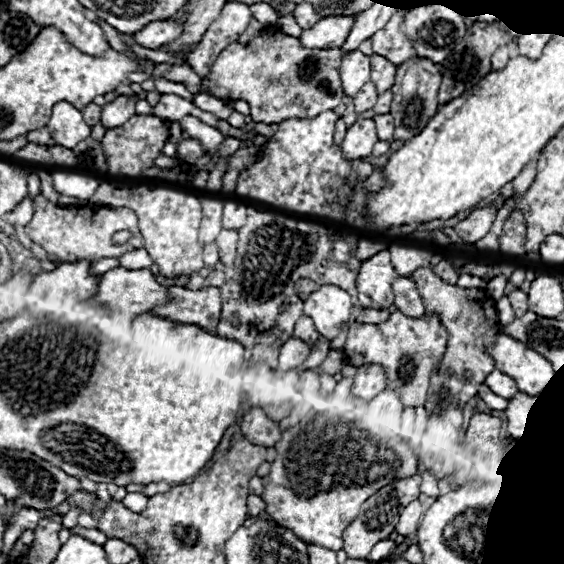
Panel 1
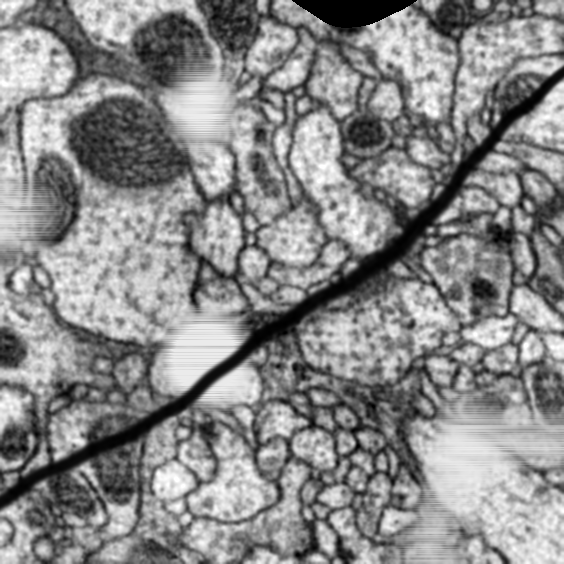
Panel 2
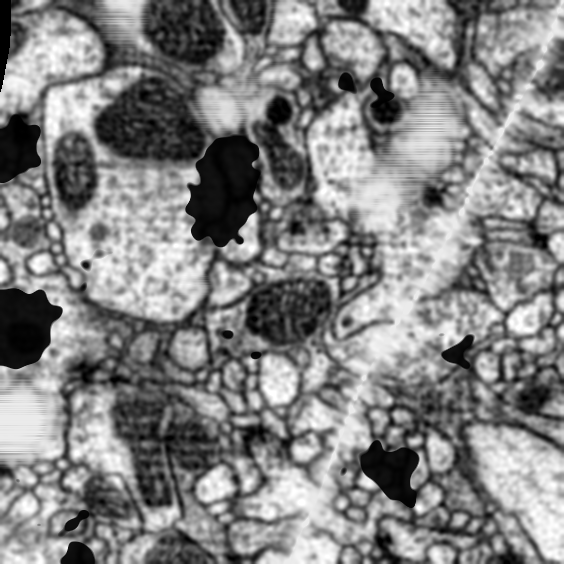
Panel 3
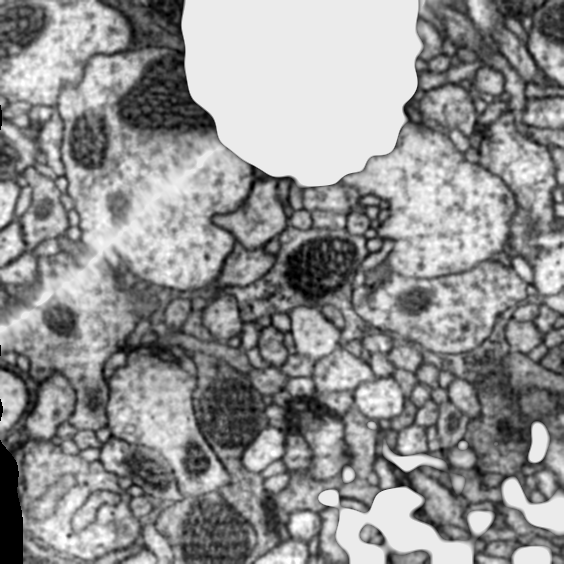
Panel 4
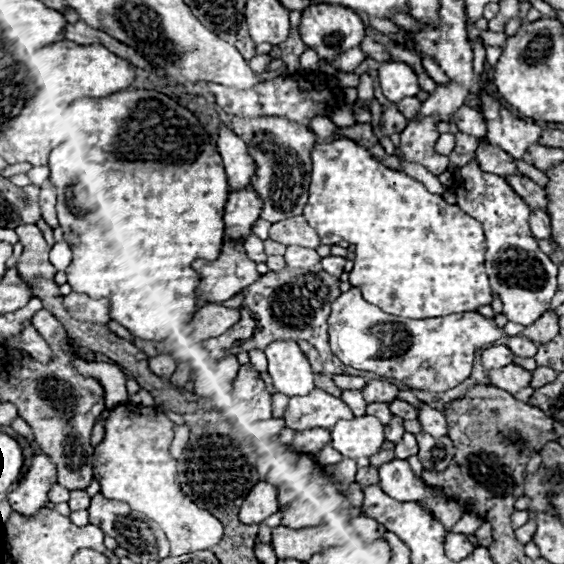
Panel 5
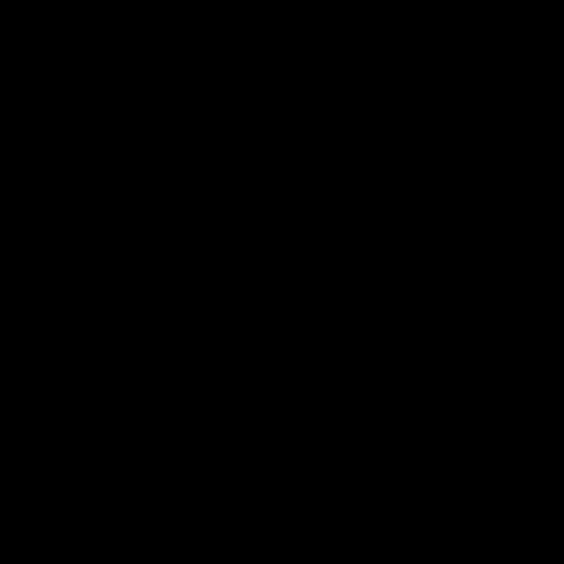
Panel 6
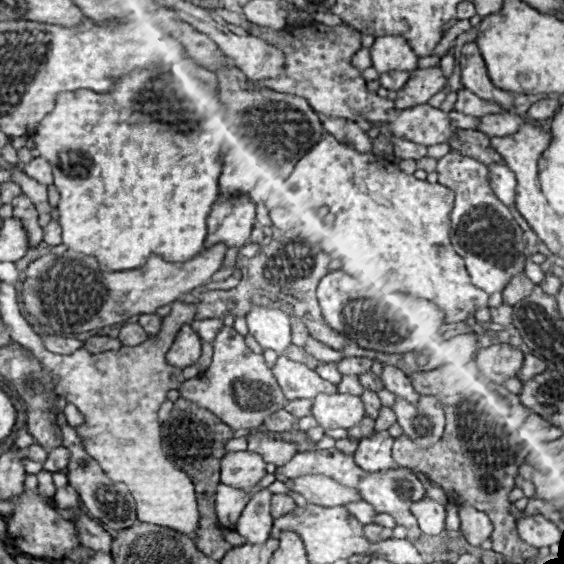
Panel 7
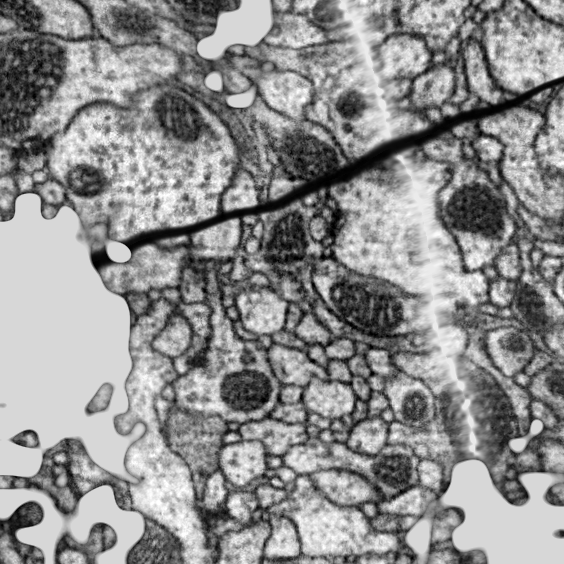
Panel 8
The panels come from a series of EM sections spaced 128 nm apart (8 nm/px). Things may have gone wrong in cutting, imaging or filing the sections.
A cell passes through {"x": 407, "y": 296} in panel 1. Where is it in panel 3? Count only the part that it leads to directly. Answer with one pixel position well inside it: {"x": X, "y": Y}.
{"x": 302, "y": 450}

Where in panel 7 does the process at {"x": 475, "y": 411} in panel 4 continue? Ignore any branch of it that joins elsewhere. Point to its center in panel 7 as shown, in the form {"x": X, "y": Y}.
{"x": 392, "y": 378}

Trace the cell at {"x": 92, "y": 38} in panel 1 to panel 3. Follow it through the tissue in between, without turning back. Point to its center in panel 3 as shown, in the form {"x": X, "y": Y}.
{"x": 501, "y": 37}

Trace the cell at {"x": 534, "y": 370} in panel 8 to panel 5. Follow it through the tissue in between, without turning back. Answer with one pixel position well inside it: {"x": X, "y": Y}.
{"x": 545, "y": 375}

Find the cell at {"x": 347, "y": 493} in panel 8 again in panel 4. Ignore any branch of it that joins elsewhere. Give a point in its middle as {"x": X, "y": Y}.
{"x": 298, "y": 458}

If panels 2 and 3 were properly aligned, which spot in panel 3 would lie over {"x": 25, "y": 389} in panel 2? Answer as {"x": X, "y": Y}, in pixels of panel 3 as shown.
{"x": 40, "y": 367}

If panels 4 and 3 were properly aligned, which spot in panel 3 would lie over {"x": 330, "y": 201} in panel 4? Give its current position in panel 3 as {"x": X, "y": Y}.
{"x": 304, "y": 237}

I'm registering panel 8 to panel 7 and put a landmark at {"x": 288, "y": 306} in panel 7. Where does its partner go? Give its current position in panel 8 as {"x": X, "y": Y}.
{"x": 281, "y": 298}

